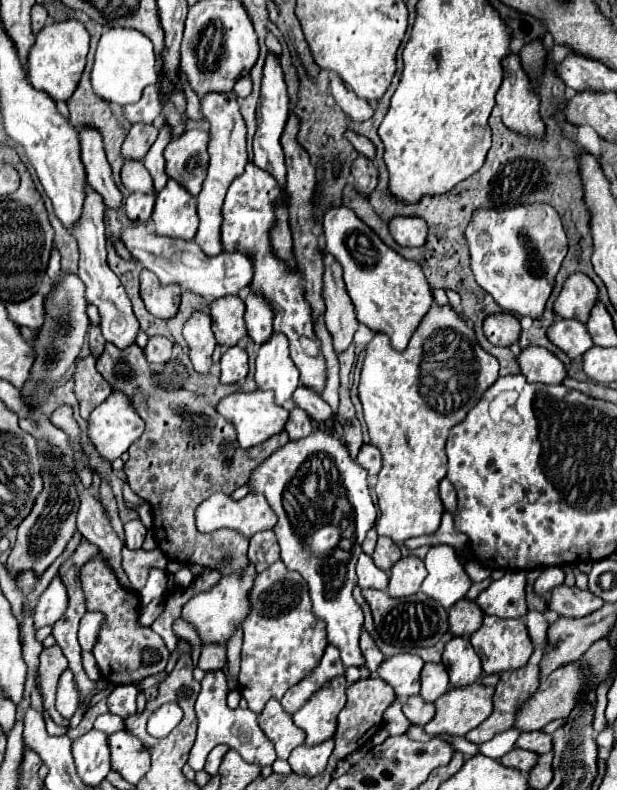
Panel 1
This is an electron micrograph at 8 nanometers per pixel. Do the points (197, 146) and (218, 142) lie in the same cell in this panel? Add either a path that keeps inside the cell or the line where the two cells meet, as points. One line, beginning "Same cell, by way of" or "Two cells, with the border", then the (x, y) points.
Two cells, with the border (197, 198), (197, 195), (199, 195), (199, 193), (201, 192), (203, 183), (205, 182), (208, 173), (209, 132), (207, 128)

